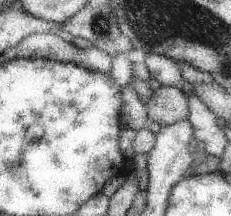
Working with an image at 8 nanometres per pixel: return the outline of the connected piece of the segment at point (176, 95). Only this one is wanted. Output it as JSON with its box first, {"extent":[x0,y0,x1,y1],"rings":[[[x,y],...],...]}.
{"extent":[148,86,191,127],"rings":[[[160,86],[148,103],[148,111],[151,120],[163,127],[175,125],[191,117],[191,100],[180,86]]]}

